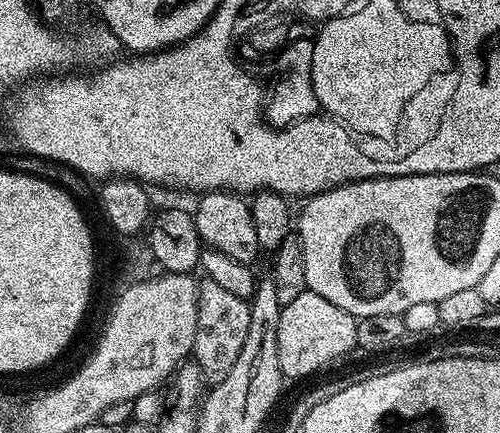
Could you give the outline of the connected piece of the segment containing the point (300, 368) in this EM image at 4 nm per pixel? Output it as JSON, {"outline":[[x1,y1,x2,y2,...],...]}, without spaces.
{"outline":[[313,290,290,300,280,311,278,320,278,364,285,379,308,378,323,366,339,360,343,354,356,350,357,319,347,314,338,304,330,304]]}

